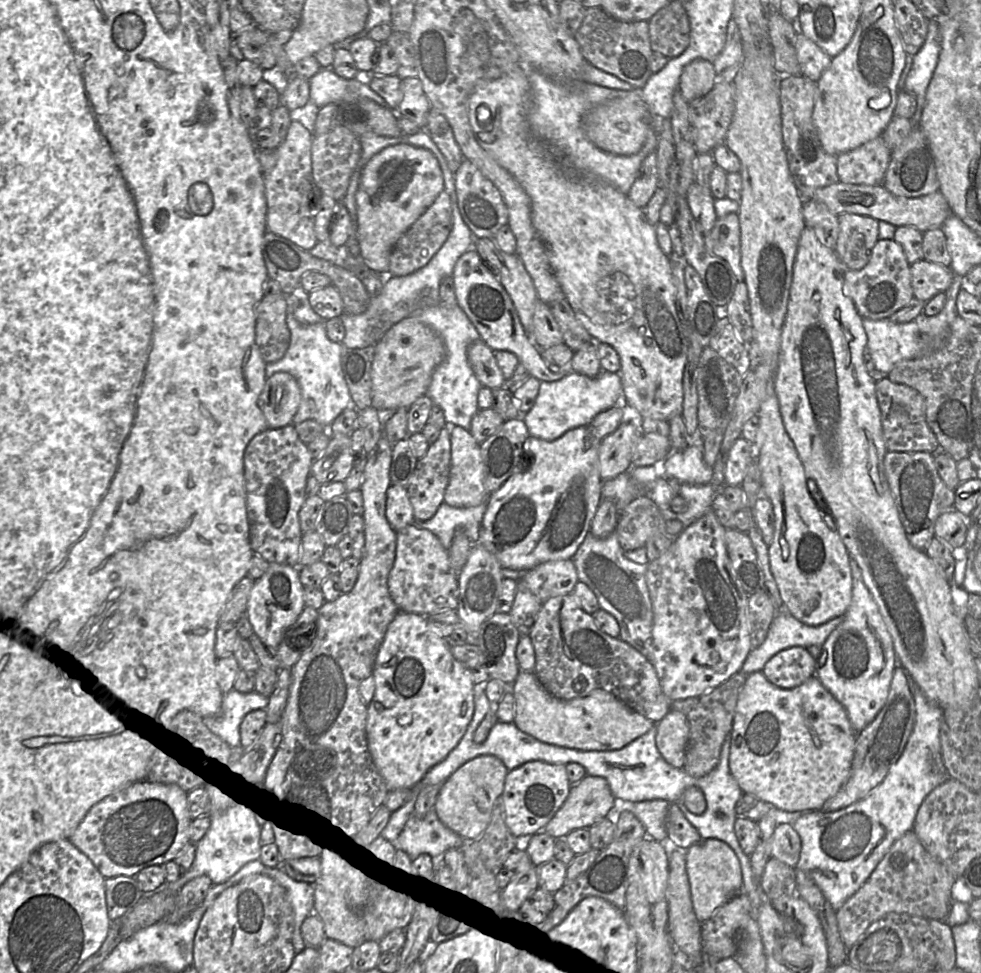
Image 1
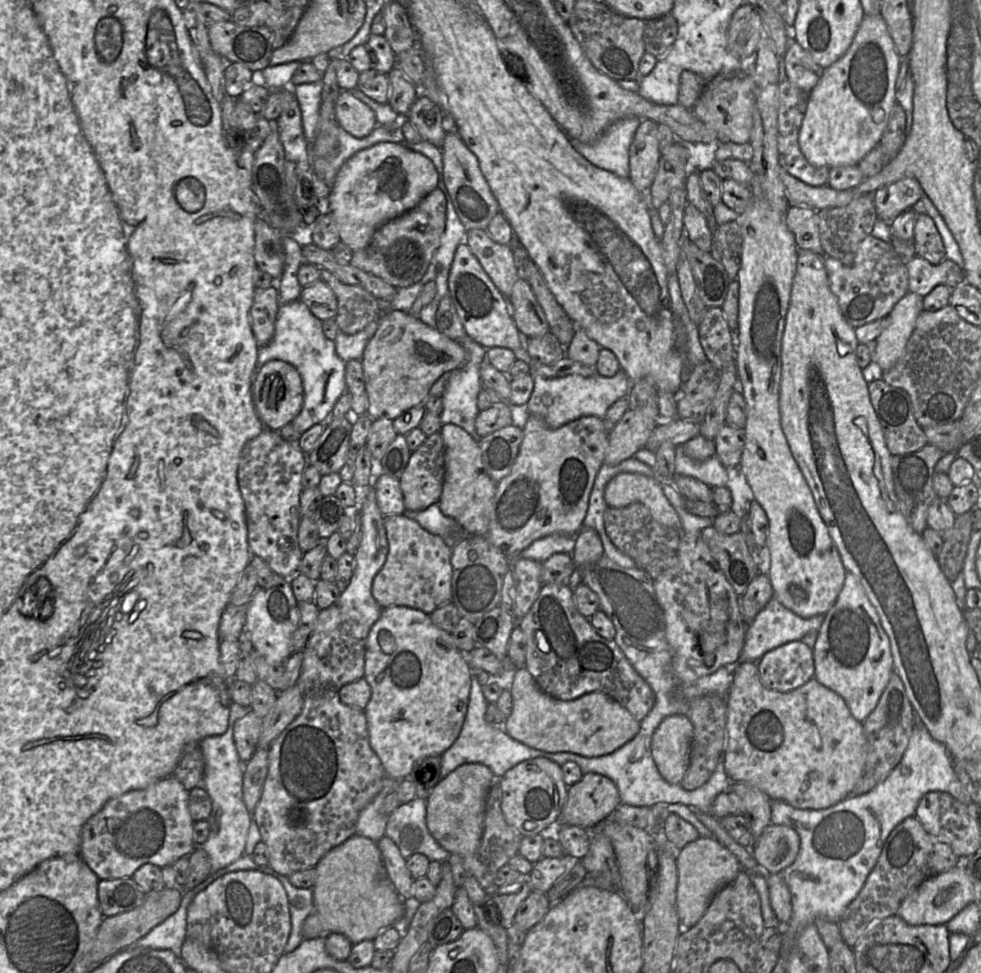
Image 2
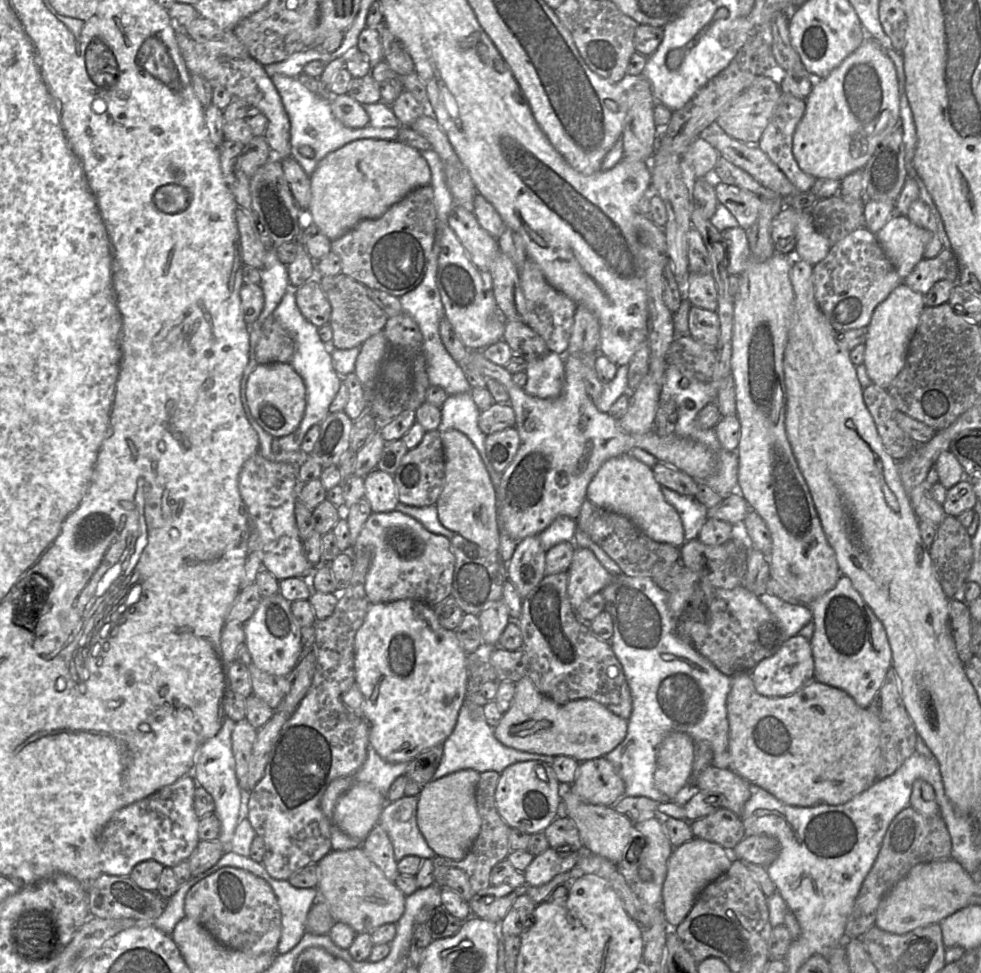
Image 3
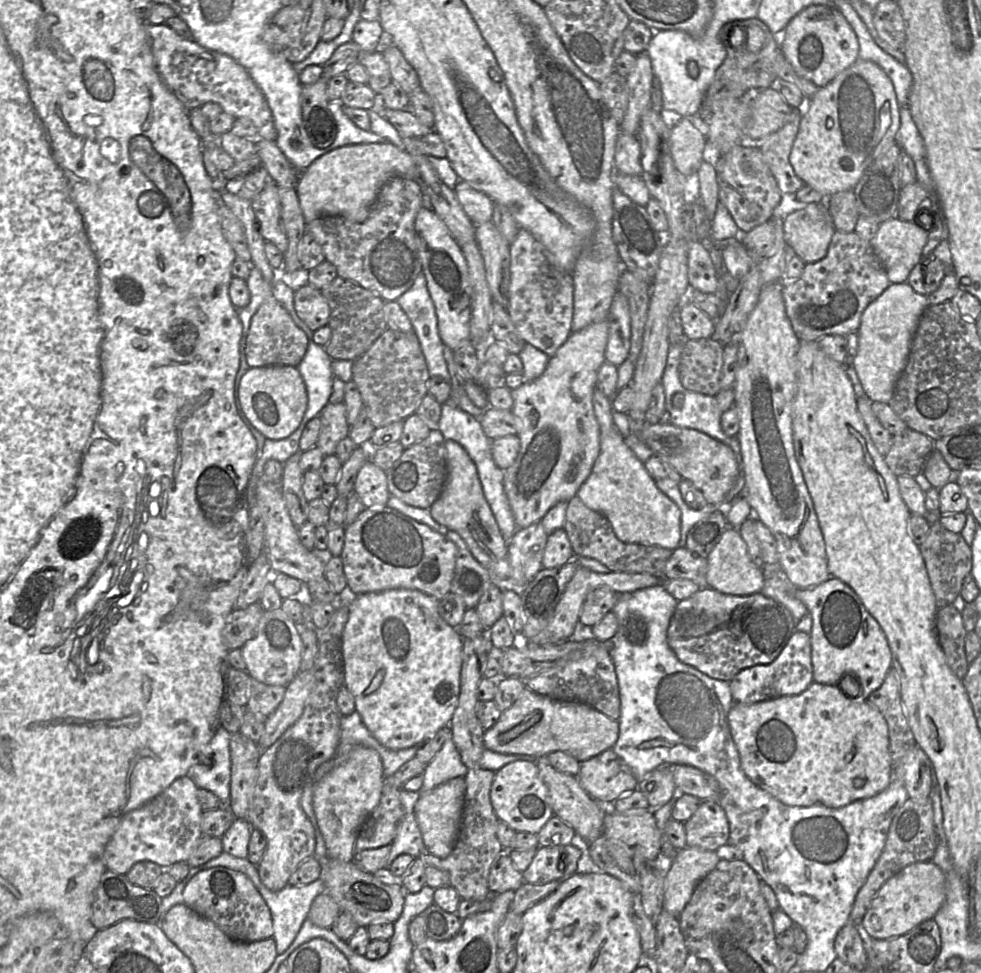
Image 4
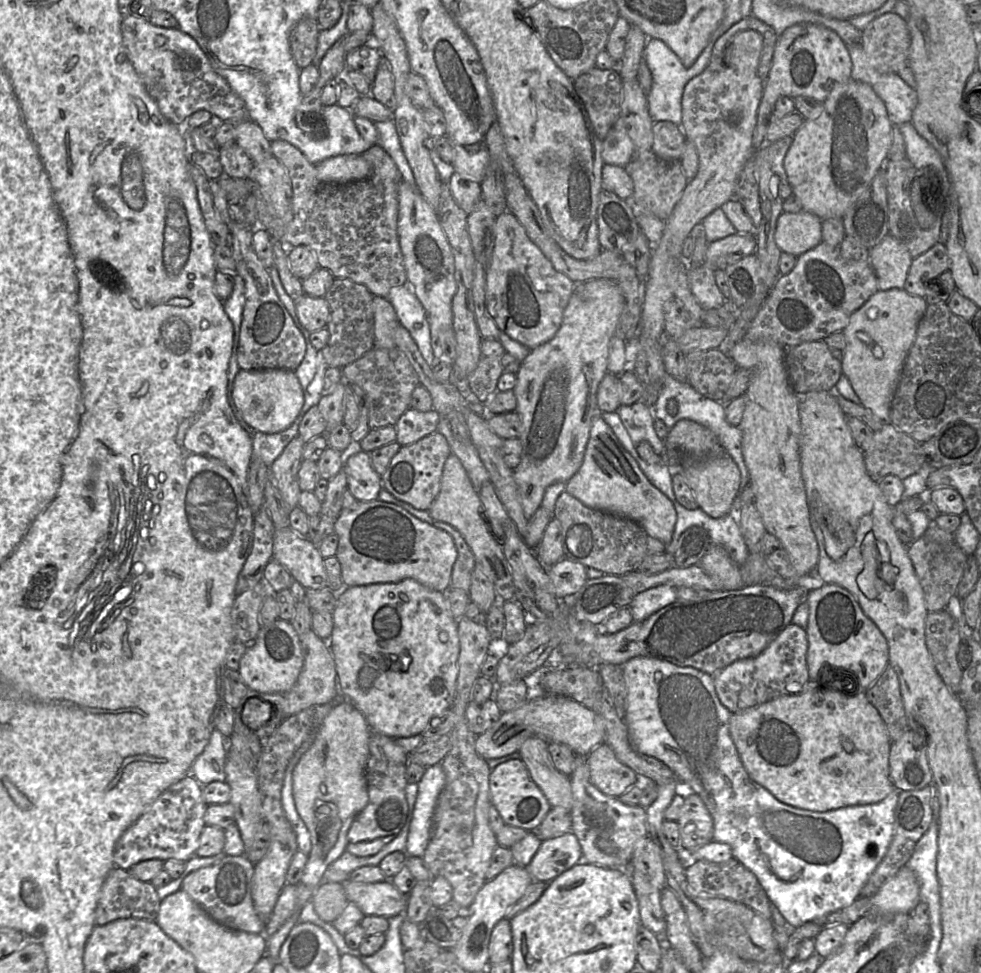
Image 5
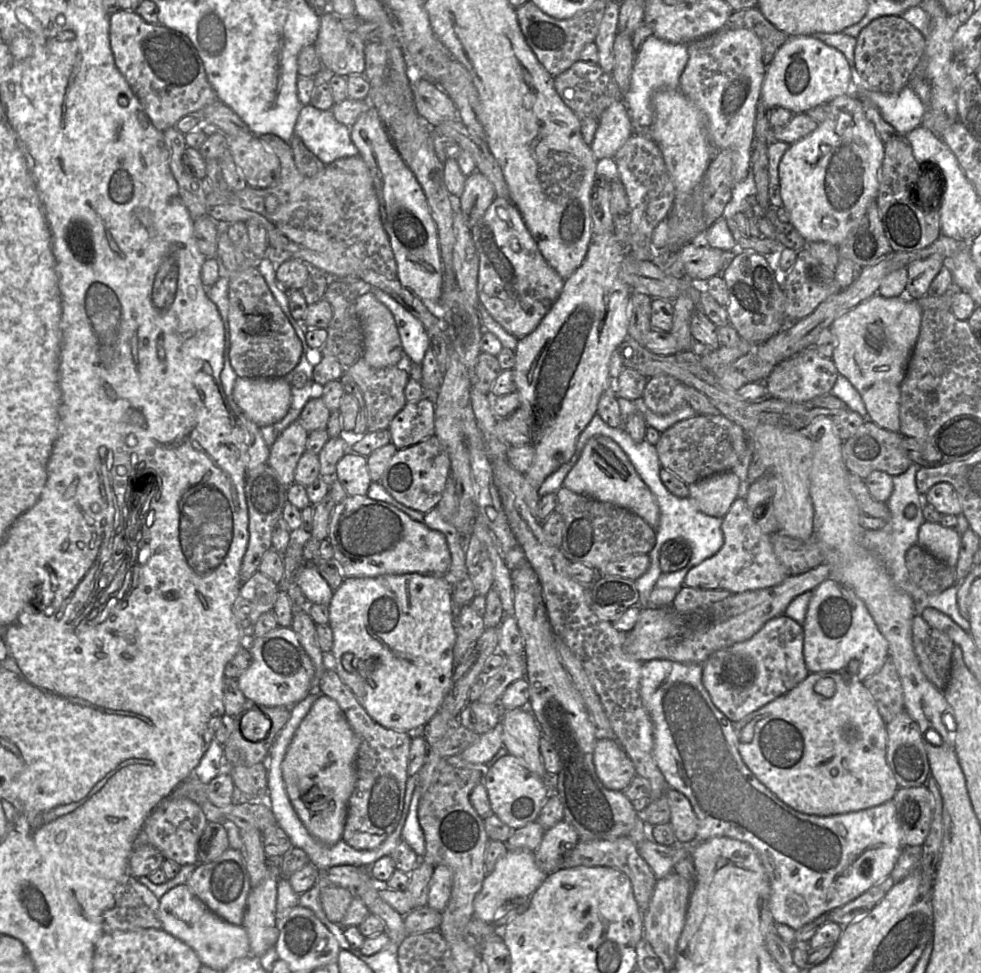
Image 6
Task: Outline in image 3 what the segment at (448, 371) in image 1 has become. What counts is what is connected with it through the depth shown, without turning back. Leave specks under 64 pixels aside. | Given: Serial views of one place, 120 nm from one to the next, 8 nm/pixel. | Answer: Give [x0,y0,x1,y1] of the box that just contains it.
[438,392,501,494]

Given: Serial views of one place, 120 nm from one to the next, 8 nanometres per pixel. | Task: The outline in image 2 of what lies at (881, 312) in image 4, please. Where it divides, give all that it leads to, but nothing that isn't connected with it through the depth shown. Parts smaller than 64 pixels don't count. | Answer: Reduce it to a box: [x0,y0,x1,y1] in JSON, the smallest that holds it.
[872,292,924,372]

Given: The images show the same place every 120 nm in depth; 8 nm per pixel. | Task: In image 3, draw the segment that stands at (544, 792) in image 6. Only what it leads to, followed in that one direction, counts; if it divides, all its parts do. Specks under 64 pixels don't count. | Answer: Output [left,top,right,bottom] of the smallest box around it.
[495,760,567,835]

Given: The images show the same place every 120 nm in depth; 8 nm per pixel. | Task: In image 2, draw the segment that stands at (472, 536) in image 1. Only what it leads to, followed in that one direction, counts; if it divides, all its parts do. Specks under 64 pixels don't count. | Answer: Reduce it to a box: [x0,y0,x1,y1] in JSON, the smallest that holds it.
[404,503,468,548]

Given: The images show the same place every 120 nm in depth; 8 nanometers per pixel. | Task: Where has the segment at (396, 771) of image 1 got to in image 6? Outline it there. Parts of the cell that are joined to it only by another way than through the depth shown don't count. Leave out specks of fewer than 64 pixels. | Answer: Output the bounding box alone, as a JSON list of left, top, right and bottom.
[329,573,454,733]

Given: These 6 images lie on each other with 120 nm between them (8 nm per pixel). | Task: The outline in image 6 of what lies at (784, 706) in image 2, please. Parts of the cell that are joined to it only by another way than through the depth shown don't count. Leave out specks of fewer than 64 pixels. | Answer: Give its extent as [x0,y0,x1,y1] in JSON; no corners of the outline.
[734,669,900,816]

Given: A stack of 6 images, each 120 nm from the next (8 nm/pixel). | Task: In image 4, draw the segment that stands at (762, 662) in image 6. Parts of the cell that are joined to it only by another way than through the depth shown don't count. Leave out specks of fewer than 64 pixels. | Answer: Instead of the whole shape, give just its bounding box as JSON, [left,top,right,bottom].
[729,631,813,704]

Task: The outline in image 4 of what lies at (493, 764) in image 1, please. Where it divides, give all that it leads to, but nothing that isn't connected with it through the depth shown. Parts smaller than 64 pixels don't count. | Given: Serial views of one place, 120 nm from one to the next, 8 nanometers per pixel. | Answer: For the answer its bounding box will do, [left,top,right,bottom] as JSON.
[414,776,465,858]

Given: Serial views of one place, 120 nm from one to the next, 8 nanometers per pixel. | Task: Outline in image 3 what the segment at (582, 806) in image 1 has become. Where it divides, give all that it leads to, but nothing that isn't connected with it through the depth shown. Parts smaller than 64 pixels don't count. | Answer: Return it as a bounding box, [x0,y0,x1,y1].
[571,757,625,807]

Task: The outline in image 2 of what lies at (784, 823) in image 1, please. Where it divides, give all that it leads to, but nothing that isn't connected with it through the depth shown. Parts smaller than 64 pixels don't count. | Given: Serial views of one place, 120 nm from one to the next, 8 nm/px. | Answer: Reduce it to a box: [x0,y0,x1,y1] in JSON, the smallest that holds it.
[749,824,800,874]

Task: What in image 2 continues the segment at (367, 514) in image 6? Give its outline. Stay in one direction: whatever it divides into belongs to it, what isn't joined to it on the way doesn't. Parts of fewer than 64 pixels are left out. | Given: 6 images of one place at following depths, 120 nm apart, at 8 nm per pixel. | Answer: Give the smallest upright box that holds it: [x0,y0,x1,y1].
[372,515,452,614]

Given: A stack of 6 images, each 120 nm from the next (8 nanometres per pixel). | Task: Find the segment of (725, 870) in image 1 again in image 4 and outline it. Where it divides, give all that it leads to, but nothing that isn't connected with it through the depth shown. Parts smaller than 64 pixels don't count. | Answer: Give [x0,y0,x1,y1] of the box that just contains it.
[664,846,719,918]

